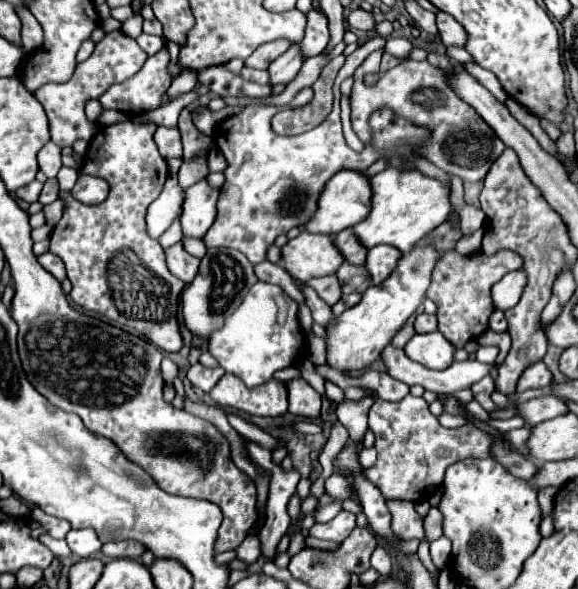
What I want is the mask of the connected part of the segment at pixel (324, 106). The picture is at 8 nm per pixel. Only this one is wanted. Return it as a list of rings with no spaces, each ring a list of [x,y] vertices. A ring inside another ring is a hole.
[[[345,55],[333,57],[321,71],[319,79],[312,86],[314,96],[312,101],[295,107],[279,111],[273,117],[273,129],[279,135],[299,135],[320,125],[329,115],[333,105],[333,81],[341,65],[345,63]]]

